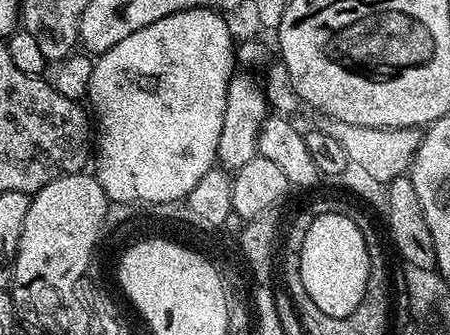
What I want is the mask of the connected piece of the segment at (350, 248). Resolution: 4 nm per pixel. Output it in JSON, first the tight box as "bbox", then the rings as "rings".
{"bbox":[300,213,370,318],"rings":[[[322,213],[307,221],[302,238],[300,266],[306,294],[325,314],[334,318],[346,318],[355,312],[366,290],[370,258],[366,238],[344,214]]]}

